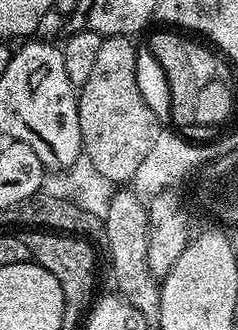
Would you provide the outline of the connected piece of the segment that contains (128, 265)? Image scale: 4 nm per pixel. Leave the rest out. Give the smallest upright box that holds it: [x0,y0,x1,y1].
[103,188,160,314]

